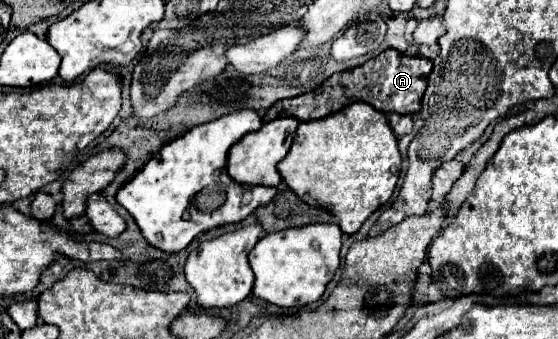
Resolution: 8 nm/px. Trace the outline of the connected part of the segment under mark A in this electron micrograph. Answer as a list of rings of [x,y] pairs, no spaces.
[[[394,48],[384,50],[376,58],[368,60],[362,66],[356,66],[346,72],[338,72],[330,76],[320,88],[314,92],[280,100],[276,102],[270,112],[266,112],[264,122],[276,120],[280,116],[294,116],[298,120],[316,120],[330,116],[352,102],[368,102],[380,112],[398,112],[398,114],[414,114],[420,110],[420,102],[428,84],[428,74],[432,72],[432,62],[422,56],[406,56]]]

